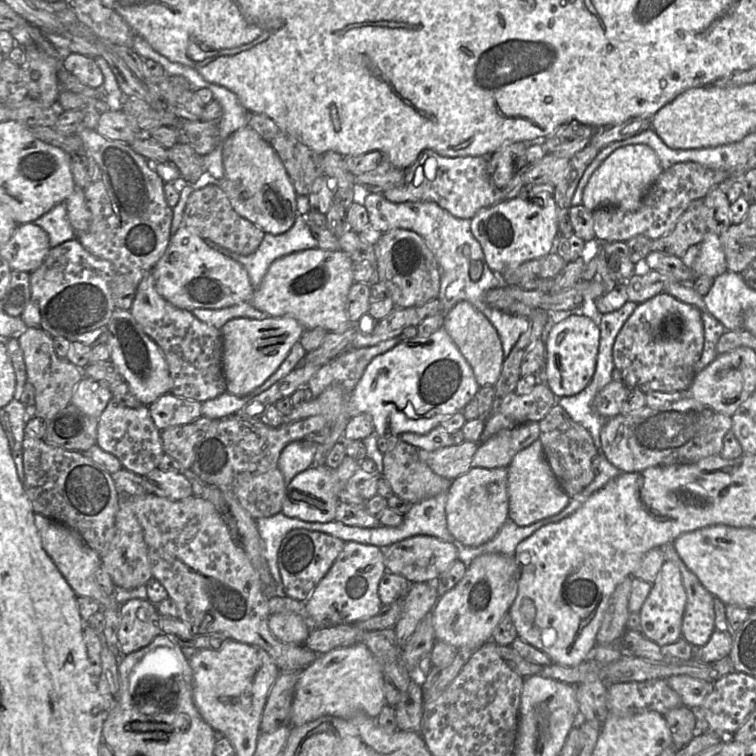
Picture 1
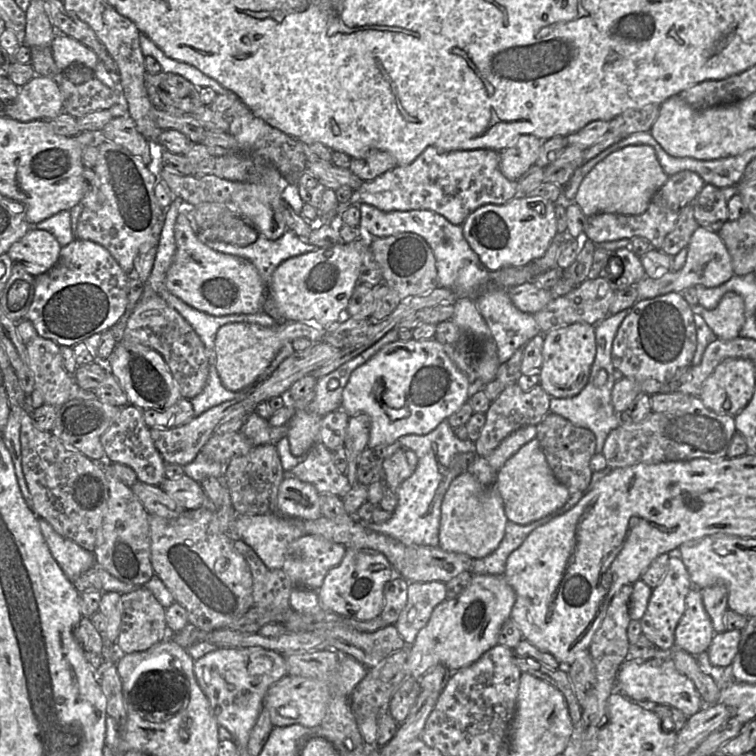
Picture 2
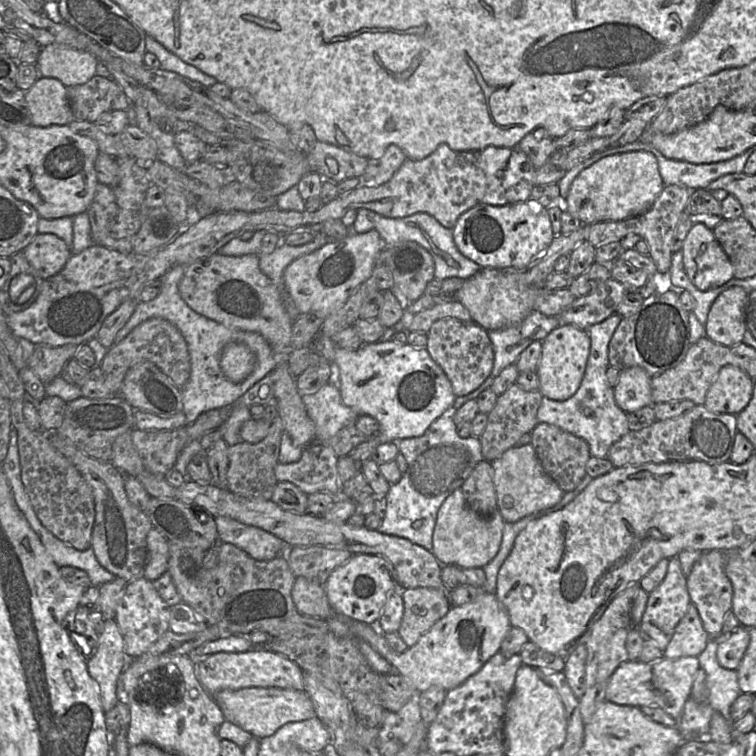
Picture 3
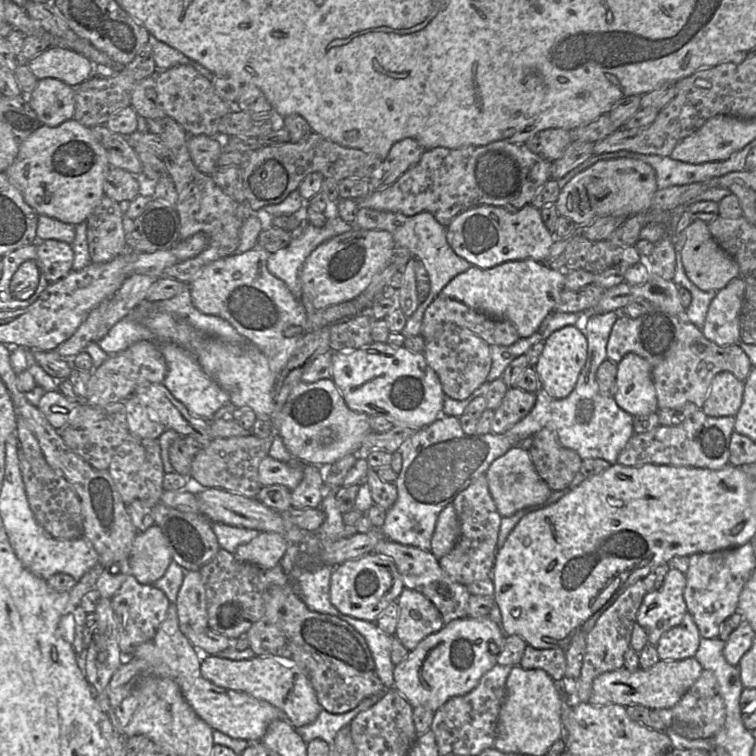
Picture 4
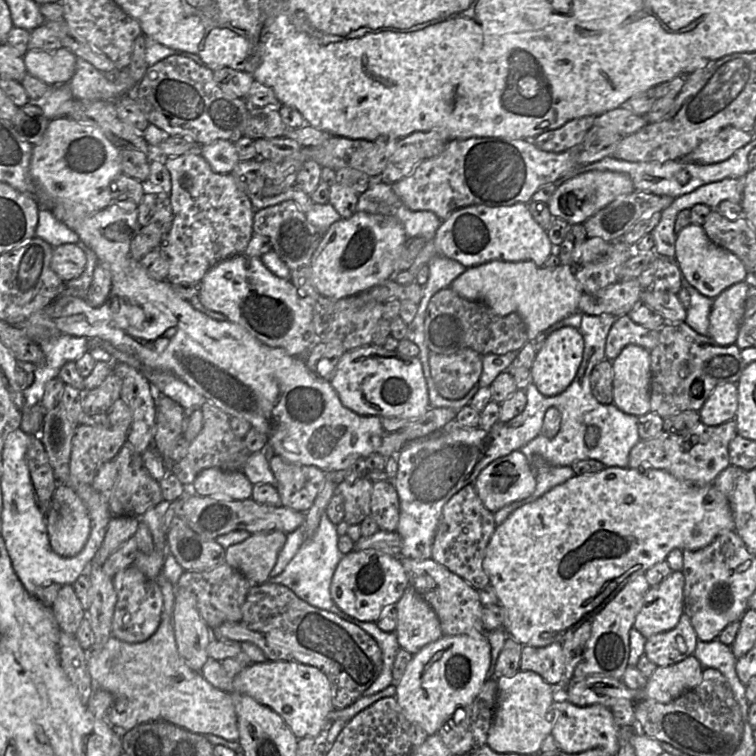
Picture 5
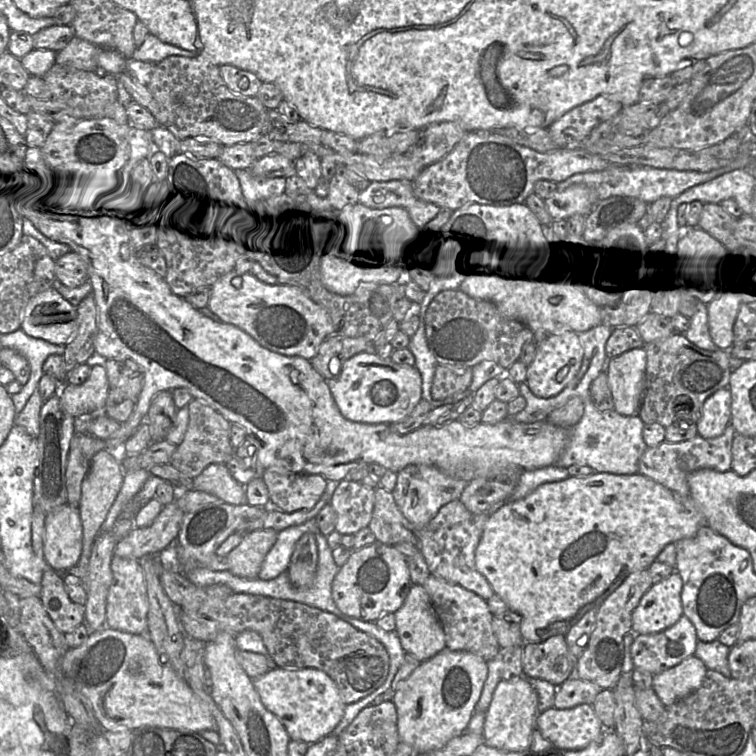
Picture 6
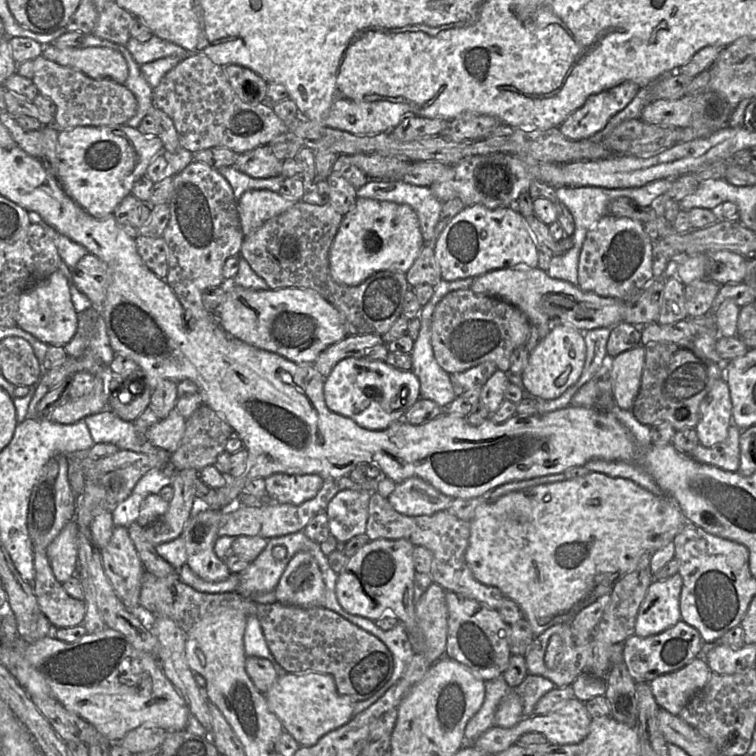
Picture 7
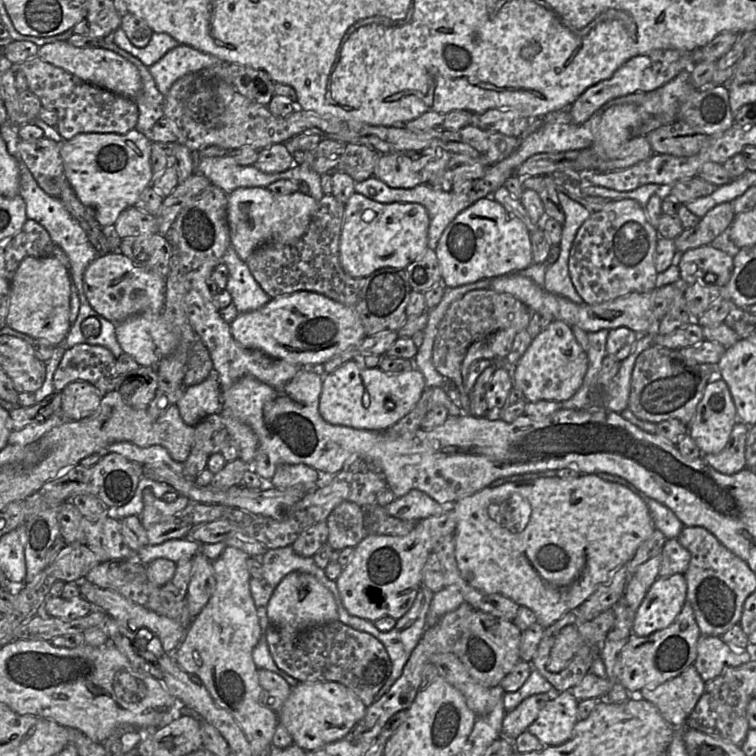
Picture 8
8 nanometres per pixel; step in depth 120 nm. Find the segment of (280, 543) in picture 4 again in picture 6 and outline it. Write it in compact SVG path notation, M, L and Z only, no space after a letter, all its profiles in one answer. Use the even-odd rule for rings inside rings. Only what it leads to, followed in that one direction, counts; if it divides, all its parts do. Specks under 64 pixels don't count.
M259 529L244 533L240 544L228 555L230 571L240 577L258 578L263 561L275 544L278 532Z

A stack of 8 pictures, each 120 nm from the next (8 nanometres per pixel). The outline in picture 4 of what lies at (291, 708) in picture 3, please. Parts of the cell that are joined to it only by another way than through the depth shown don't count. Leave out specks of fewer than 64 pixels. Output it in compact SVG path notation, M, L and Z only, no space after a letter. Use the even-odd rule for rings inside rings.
M171 603L163 623L155 636L136 647L132 657L148 663L148 675L170 678L180 687L185 700L196 714L213 730L225 735L255 743L265 734L268 725L277 719L286 719L284 713L272 704L244 692L215 686L201 675L201 653L185 638L179 629L176 604Z

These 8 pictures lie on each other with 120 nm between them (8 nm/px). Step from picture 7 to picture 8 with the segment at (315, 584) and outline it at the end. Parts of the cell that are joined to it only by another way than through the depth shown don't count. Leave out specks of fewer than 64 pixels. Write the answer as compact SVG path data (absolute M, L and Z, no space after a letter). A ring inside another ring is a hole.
M293 571L288 573L275 588L267 606L271 625L275 626L284 639L296 639L301 633L335 620L338 620L337 604L333 594L311 574Z

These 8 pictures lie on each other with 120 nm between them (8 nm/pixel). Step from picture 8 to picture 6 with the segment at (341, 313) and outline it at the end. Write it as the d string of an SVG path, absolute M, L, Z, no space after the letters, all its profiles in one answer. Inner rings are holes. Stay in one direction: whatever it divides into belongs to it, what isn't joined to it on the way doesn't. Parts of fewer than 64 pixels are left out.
M233 268L212 286L207 306L220 321L232 324L270 351L310 360L330 332L327 311L298 288L267 284L249 273Z

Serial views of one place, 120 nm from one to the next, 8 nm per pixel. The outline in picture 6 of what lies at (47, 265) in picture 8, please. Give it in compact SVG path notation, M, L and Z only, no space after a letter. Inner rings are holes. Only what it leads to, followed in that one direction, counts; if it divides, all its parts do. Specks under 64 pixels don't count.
M51 287L28 303L22 330L56 345L66 345L78 326L77 308Z

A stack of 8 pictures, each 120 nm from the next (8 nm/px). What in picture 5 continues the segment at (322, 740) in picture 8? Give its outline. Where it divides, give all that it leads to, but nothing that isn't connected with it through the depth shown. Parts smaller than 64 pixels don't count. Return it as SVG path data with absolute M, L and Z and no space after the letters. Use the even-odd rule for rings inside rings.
M208 658L201 674L215 688L245 694L266 705L282 717L296 738L322 738L334 711L331 687L326 675L318 668L294 661L266 661L251 663L234 677L229 677L221 661Z

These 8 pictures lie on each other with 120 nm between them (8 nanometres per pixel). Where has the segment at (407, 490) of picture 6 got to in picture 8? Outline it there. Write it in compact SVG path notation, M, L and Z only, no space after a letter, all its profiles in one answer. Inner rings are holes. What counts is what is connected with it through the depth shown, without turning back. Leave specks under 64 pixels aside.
M412 489L404 496L395 498L385 509L388 514L398 519L418 522L443 514L453 508L452 504L440 504L425 492Z

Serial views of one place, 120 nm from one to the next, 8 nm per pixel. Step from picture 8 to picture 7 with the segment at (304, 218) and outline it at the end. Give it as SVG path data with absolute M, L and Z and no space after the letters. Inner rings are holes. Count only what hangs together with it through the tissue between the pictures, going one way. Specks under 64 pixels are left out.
M268 190L244 192L237 201L237 210L244 236L297 202L297 200L284 198L279 193Z

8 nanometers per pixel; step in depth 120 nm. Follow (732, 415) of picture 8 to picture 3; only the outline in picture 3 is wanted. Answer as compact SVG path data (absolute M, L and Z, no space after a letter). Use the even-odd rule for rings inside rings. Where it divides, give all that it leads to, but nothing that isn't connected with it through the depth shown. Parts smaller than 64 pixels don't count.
M726 365L711 384L704 405L716 414L738 415L749 404L753 387L754 380L743 370Z

